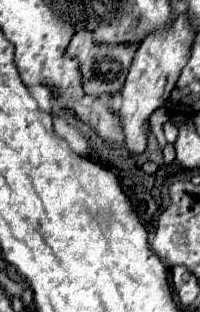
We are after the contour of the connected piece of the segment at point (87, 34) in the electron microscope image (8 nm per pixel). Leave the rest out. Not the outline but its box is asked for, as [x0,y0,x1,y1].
[67,31,137,95]

